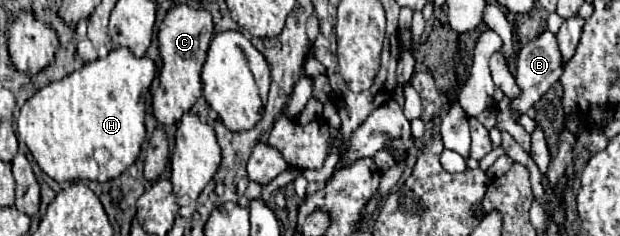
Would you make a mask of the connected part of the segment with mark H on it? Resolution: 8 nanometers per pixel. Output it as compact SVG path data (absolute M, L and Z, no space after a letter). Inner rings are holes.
M116 48L106 58L98 58L86 64L82 70L70 74L70 78L52 82L38 90L20 110L18 136L32 152L38 166L56 182L68 180L96 180L108 182L118 178L128 166L132 166L140 154L146 138L146 94L156 78L156 64L148 56L134 56L128 48Z

